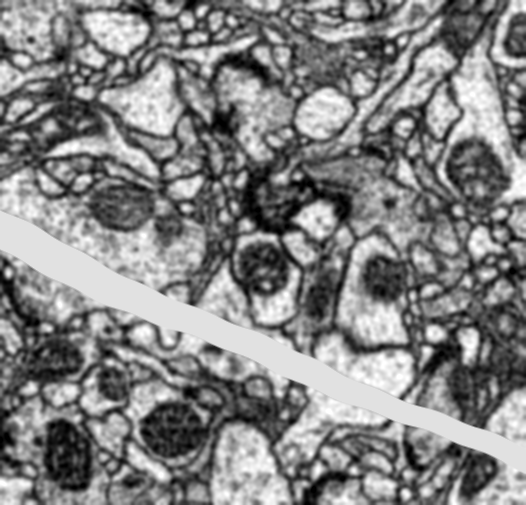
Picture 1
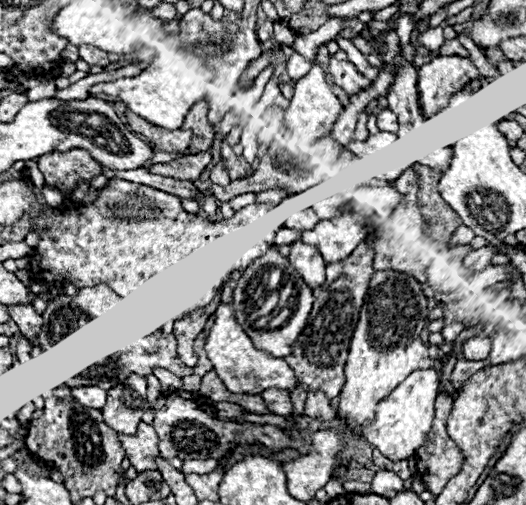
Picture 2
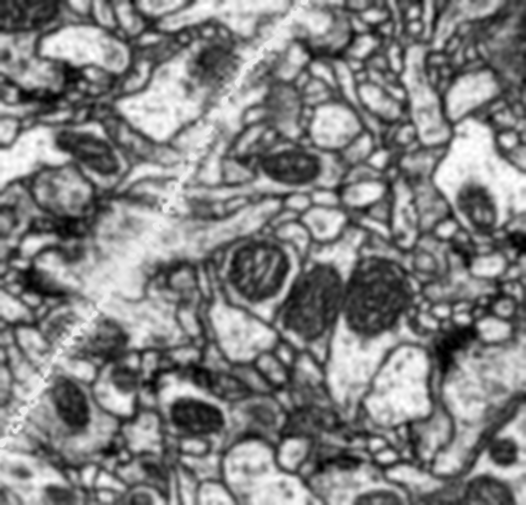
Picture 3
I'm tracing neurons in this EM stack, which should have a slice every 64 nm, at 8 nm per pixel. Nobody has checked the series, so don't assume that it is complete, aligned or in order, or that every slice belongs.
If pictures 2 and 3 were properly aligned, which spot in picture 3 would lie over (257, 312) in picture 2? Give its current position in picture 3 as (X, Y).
(247, 280)

